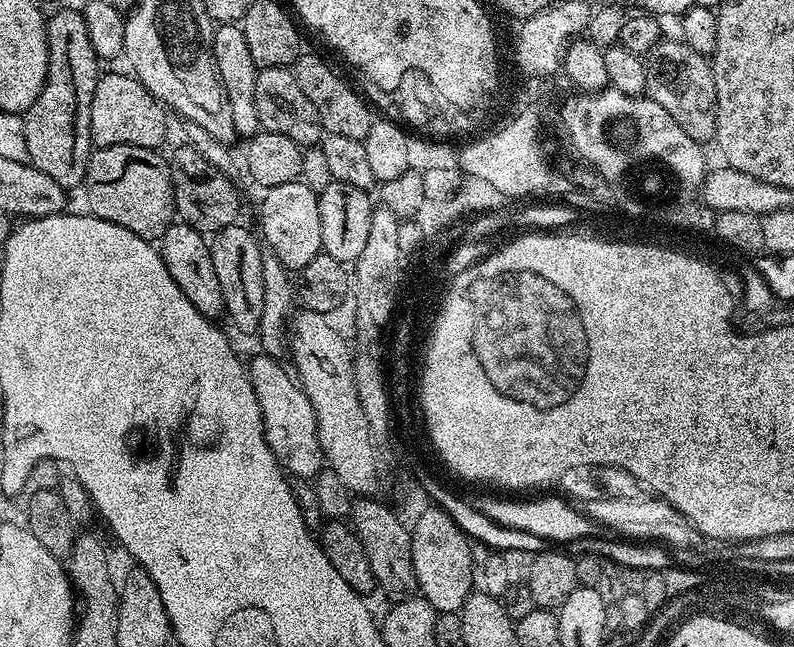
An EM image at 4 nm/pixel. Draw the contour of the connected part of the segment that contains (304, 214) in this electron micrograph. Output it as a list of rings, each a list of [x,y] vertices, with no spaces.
[[[298,179],[269,188],[263,196],[264,201],[260,204],[259,235],[267,251],[276,255],[287,270],[299,270],[314,262],[314,258],[322,252],[322,222],[318,218],[318,192],[311,189],[302,179]]]

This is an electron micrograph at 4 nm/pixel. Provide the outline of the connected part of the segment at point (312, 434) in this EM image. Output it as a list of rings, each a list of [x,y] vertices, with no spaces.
[[[259,355],[253,358],[252,364],[250,360],[247,369],[254,394],[258,398],[258,406],[262,410],[266,442],[289,477],[315,478],[325,467],[326,461],[316,433],[314,406],[310,406],[310,398],[306,398],[293,373],[287,367],[284,369],[277,357]]]

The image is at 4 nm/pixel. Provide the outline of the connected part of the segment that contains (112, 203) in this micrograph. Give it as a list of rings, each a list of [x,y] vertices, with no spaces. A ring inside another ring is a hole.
[[[138,146],[96,148],[88,157],[82,192],[88,195],[87,211],[114,222],[149,242],[159,241],[174,223],[176,199],[172,196],[172,169],[159,151]]]

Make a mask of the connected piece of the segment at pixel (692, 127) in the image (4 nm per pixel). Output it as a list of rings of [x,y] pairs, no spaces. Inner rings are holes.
[[[664,38],[651,52],[647,53],[646,63],[648,66],[646,70],[647,95],[651,100],[658,102],[658,106],[662,106],[666,114],[670,114],[670,118],[674,118],[674,122],[678,122],[678,126],[682,126],[682,130],[690,134],[690,138],[701,142],[711,141],[716,134],[716,95],[714,94],[714,74],[709,57],[692,49],[684,43],[683,39]]]

